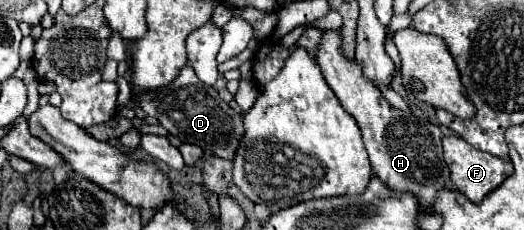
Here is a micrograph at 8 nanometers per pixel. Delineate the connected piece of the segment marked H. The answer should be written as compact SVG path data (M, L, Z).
M323 30L315 60L321 66L321 72L327 78L327 84L331 86L335 96L339 98L341 106L357 120L363 132L365 148L369 152L373 174L395 190L409 190L417 194L421 202L429 206L437 194L437 188L445 188L449 184L449 168L443 160L443 134L439 126L427 118L417 118L411 112L401 112L393 108L375 88L375 84L363 78L359 62L349 60L343 54L339 30Z

